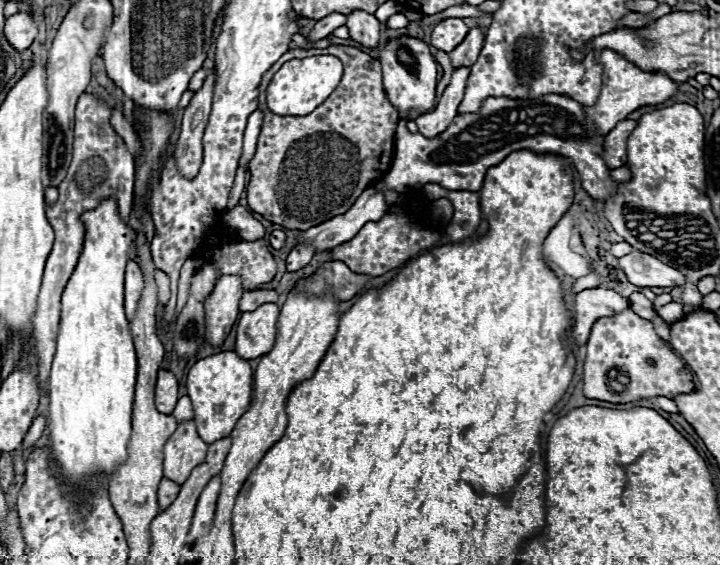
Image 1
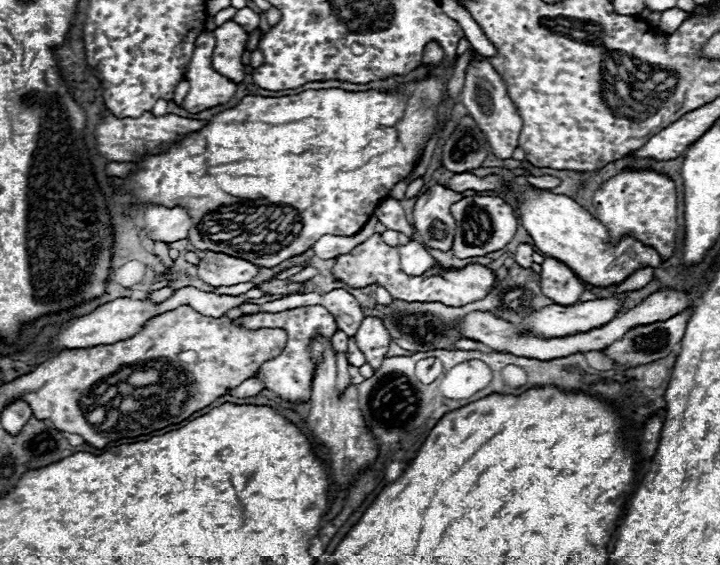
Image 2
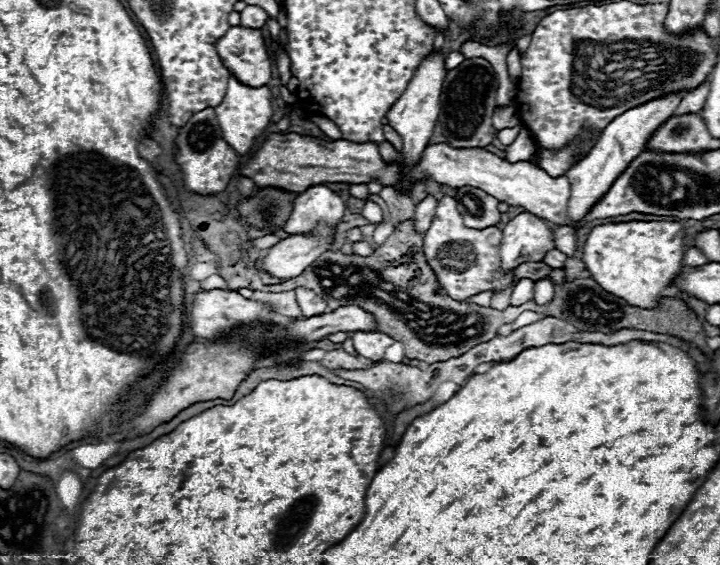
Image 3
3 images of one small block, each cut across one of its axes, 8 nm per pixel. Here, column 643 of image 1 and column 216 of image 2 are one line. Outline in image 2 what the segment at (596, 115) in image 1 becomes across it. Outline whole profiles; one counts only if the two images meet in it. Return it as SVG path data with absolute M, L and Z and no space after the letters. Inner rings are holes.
M202 32L196 40L186 80L190 82L188 96L184 100L184 110L198 114L202 110L226 104L236 94L236 82L214 70L210 58L216 46L214 32Z

